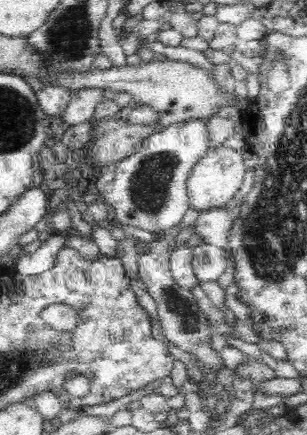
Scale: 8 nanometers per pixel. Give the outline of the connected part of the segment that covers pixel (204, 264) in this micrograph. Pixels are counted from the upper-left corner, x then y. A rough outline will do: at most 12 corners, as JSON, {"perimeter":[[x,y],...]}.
{"perimeter":[[204,238],[191,247],[196,278],[216,282],[226,270],[224,248]]}

